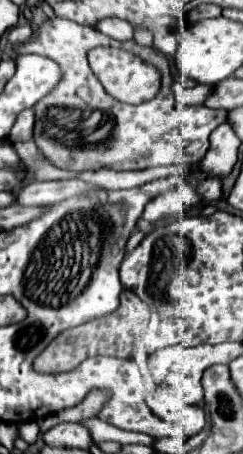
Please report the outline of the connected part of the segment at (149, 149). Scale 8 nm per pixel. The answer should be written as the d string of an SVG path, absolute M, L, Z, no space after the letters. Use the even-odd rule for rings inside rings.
M60 16L48 18L44 24L40 24L38 36L32 36L30 42L24 42L22 46L18 46L16 54L42 54L42 56L54 58L62 66L62 84L58 84L58 90L54 90L54 94L48 94L46 98L42 98L42 102L38 102L38 106L36 106L36 124L34 124L34 138L32 138L36 142L38 150L50 162L54 162L54 166L58 166L58 168L82 172L82 170L98 170L98 168L144 170L150 166L196 164L204 158L204 154L210 146L208 138L210 138L212 130L227 120L226 110L210 110L206 106L184 106L174 100L174 94L168 88L168 78L166 78L170 64L168 64L168 58L160 50L140 46L136 40L118 42L118 40L94 30L92 26L84 26L84 24L72 22L68 18L60 18ZM92 44L94 46L118 46L118 48L136 52L142 60L152 62L162 74L162 88L156 94L156 98L142 102L138 106L122 104L122 102L114 100L104 90L104 86L100 84L100 80L96 78L96 74L92 72L92 68L88 64L88 52L90 52Z

